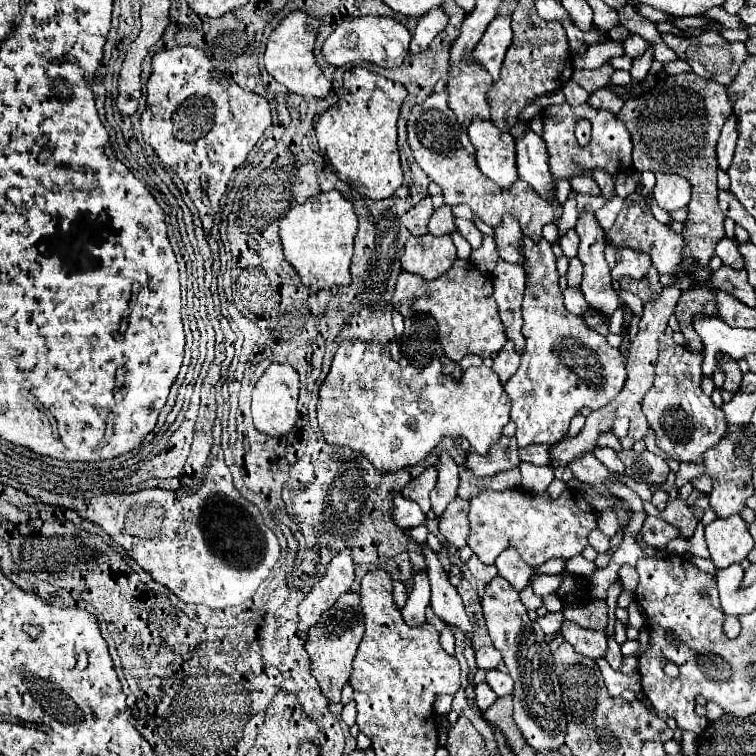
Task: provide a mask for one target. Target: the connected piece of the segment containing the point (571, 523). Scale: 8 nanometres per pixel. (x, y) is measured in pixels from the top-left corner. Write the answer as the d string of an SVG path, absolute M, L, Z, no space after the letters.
M486 490L470 500L469 522L472 534L467 545L484 562L494 564L498 554L514 546L524 562L538 568L550 558L572 558L588 546L588 532L596 528L596 512L576 490L566 490L558 500L546 500L544 494L524 490Z

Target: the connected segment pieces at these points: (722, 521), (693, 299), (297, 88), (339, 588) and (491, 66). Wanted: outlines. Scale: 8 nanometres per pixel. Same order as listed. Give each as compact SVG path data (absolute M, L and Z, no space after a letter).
M736 514L718 518L708 524L706 544L716 568L728 568L730 564L740 564L742 560L746 560L748 552L754 546L754 540L748 532L746 520Z
M696 286L690 292L682 294L678 304L676 304L676 318L680 322L682 334L686 338L686 348L690 350L704 350L704 344L700 340L700 336L694 332L692 328L692 318L696 314L716 314L716 306L714 306L714 296L708 294L708 286Z
M294 10L278 24L278 28L268 38L266 52L264 52L264 66L276 82L284 84L294 94L326 98L332 92L332 84L326 80L322 68L314 58L314 42L320 26L322 26L322 18L310 16L302 10Z
M344 548L330 560L326 576L312 588L306 600L298 606L298 614L300 614L298 628L302 632L308 632L318 622L322 612L328 610L338 600L340 594L350 590L354 582L354 568L356 564L348 548Z
M496 16L490 26L486 28L482 40L474 46L474 64L480 68L486 68L486 72L498 80L500 68L506 56L506 50L512 42L512 30L510 30L510 18L508 16Z

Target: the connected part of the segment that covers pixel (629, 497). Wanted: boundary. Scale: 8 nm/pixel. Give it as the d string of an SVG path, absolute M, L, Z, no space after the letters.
M610 478L610 480L606 482L606 486L608 486L608 490L610 490L610 492L612 492L616 498L626 500L628 504L630 504L633 512L644 511L643 501L640 499L640 497L619 480Z

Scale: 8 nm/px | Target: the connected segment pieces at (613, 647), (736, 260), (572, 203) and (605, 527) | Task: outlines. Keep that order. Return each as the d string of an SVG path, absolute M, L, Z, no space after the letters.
M608 634L608 650L606 650L606 660L608 660L608 664L614 668L614 670L620 670L622 668L622 660L624 660L624 654L622 654L622 650L620 650L620 644L614 640L614 636L612 634Z
M722 238L718 244L716 244L716 254L722 258L722 262L726 266L732 266L732 268L744 268L742 264L742 254L738 252L738 240L736 238Z
M572 192L570 196L568 196L568 200L564 202L564 212L562 212L562 216L558 218L558 228L562 230L560 232L560 236L564 234L564 232L568 232L570 228L574 228L576 226L576 218L578 218L578 214L576 214L576 196L578 196L578 192Z
M606 508L598 514L598 530L602 530L604 536L614 536L618 530L618 518L614 514L614 508Z

